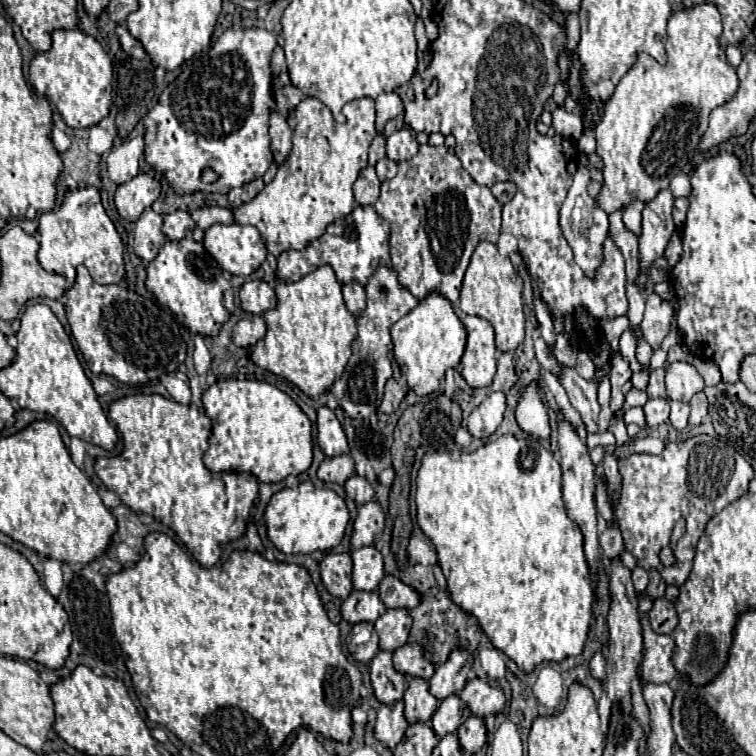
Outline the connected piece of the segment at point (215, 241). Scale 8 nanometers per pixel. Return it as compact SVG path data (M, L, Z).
M211 225L203 245L231 275L251 275L267 257L265 243L253 225Z

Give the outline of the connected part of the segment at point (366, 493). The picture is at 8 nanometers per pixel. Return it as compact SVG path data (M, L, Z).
M353 475L353 477L347 479L347 483L345 483L345 493L347 493L349 499L355 501L357 507L373 501L373 497L375 497L375 491L373 491L373 487L369 485L369 481L367 481L365 477L359 477L359 475Z

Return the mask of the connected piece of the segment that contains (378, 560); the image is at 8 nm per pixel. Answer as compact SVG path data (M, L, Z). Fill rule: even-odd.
M361 547L351 553L353 559L353 589L355 591L375 591L383 573L383 557L375 547Z

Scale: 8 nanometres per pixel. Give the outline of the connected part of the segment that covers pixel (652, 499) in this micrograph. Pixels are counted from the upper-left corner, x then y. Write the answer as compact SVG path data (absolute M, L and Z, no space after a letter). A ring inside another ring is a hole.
M697 435L691 437L689 441L679 441L679 443L665 443L665 449L659 455L631 455L627 459L619 461L619 473L621 473L621 491L619 499L613 501L613 511L615 519L619 523L619 531L625 539L627 551L637 559L637 565L643 569L657 569L659 575L667 585L681 587L693 567L693 555L695 555L695 545L705 531L707 521L717 515L723 507L739 499L743 493L747 493L749 481L753 479L753 467L729 445L721 445L715 437L709 435ZM679 517L685 517L687 521L687 531L685 535L675 543L673 553L677 563L673 567L665 567L659 561L659 551L671 543L671 531L673 525L677 523Z

